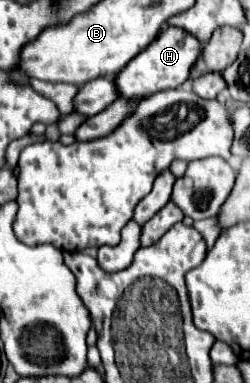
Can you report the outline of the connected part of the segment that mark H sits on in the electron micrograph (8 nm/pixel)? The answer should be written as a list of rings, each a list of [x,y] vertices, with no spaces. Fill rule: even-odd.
[[[167,26],[145,48],[145,52],[139,52],[139,56],[135,56],[135,60],[131,60],[131,64],[127,64],[127,68],[123,68],[123,72],[115,76],[115,88],[119,96],[127,100],[139,100],[155,92],[177,88],[189,78],[189,70],[197,58],[199,58],[199,40],[183,28]]]

